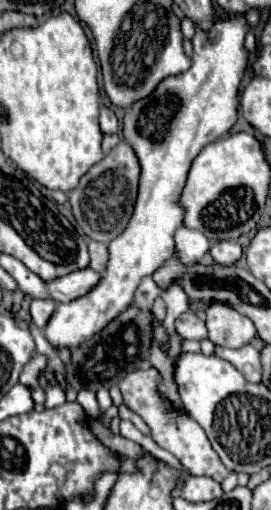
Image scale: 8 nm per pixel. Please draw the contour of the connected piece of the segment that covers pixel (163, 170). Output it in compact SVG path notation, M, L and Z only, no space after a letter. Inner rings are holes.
M229 16L227 20L217 18L211 32L203 32L197 28L193 36L191 68L183 74L165 78L151 96L135 102L127 110L123 134L125 134L125 140L133 146L141 162L141 180L139 180L139 196L135 202L135 210L127 228L109 244L107 272L103 274L101 282L89 294L67 304L57 304L55 312L51 314L43 332L45 332L47 342L55 350L79 348L79 344L85 344L91 336L95 336L95 332L101 332L115 316L119 316L119 312L125 312L129 308L139 280L143 276L153 274L173 254L173 234L177 226L181 226L183 222L183 208L179 206L179 194L185 186L189 166L193 158L203 150L205 144L227 134L237 120L237 102L239 102L237 88L247 70L247 50L243 46L247 30L249 26L245 24L245 16Z

